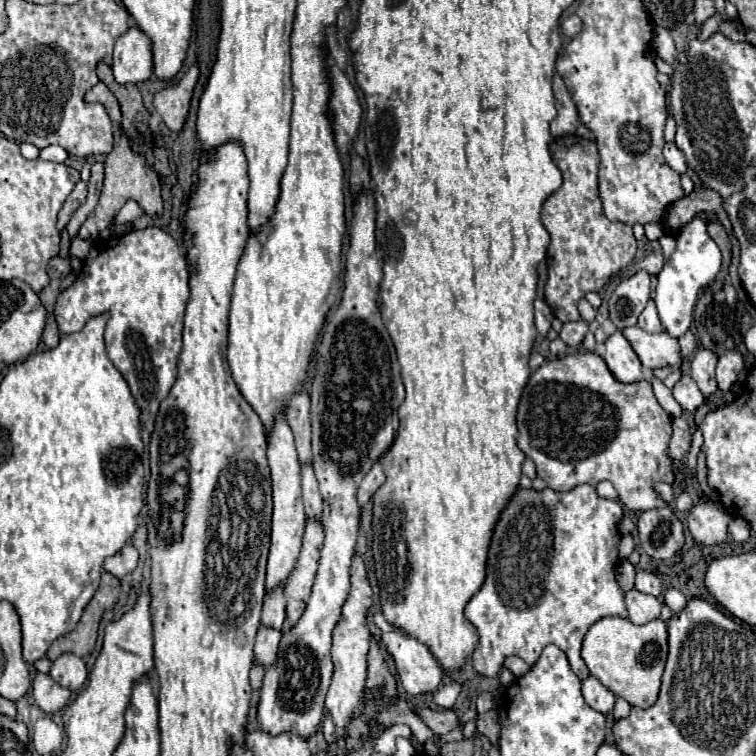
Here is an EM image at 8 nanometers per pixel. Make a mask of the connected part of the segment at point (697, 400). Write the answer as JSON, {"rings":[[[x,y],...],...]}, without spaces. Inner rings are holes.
{"rings":[[[686,373],[674,385],[674,397],[680,403],[680,407],[684,411],[690,411],[690,413],[694,413],[704,403],[704,395],[700,393],[698,385],[694,383],[694,379],[690,375],[686,375]]]}

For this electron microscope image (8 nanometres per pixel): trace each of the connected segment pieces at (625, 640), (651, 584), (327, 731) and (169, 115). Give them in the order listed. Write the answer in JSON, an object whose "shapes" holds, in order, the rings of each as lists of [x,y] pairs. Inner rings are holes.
{"shapes":[[[[604,617],[588,629],[582,643],[582,659],[590,673],[616,697],[622,697],[630,705],[642,709],[656,703],[666,655],[668,631],[662,619],[652,619],[646,625],[634,625],[622,617]]],[[[638,571],[636,573],[636,589],[642,593],[650,593],[654,597],[660,597],[662,595],[662,581],[656,573]]],[[[326,713],[322,723],[324,738],[328,744],[333,743],[338,737],[335,725],[329,713]]],[[[190,67],[188,73],[176,83],[166,87],[164,91],[156,93],[154,97],[154,109],[156,113],[162,117],[162,121],[166,123],[168,129],[172,131],[182,131],[184,121],[188,117],[188,109],[190,109],[190,99],[192,99],[192,91],[194,85],[198,81],[198,67]]]]}

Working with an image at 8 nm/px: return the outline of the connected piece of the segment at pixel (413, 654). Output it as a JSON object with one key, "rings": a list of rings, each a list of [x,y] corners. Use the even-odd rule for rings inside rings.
{"rings":[[[400,631],[382,633],[382,643],[394,659],[396,673],[406,693],[420,695],[438,689],[444,673],[426,645]]]}

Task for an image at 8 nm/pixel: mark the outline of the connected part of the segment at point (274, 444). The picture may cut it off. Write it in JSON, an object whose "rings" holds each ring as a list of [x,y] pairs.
{"rings":[[[284,415],[276,417],[276,423],[270,435],[266,435],[266,439],[268,439],[268,463],[272,469],[272,499],[274,499],[272,533],[270,533],[272,541],[270,541],[270,555],[268,555],[268,567],[266,567],[266,591],[270,593],[272,589],[286,585],[296,565],[296,559],[302,547],[306,515],[304,515],[304,505],[300,495],[300,463],[294,449],[294,437]]]}

